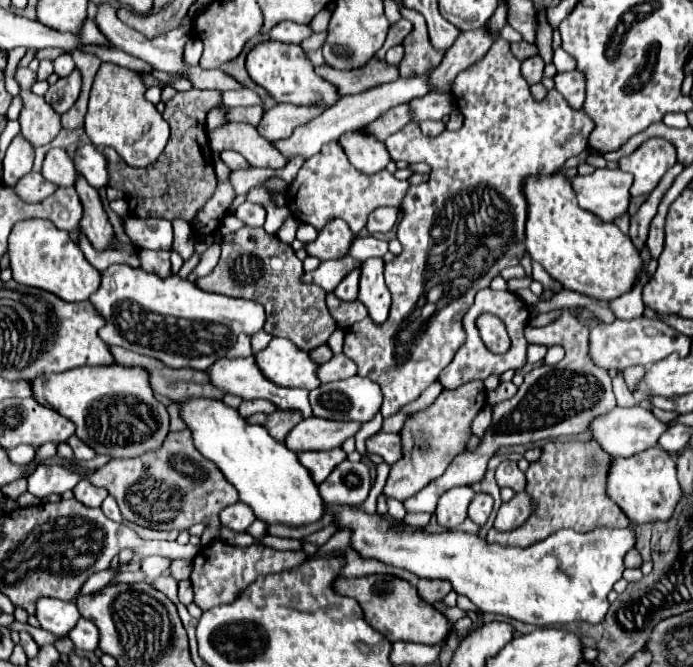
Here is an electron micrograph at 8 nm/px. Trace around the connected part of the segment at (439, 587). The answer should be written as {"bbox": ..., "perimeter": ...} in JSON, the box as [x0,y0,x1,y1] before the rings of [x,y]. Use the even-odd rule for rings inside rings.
{"bbox":[417,581,451,603],"perimeter":[[[417,581],[417,591],[427,603],[433,603],[443,599],[451,591],[451,585],[447,585],[447,581]]]}

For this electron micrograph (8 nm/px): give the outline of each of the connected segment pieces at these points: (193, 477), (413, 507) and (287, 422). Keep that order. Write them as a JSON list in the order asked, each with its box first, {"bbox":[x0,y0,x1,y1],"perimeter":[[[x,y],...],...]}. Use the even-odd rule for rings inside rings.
[{"bbox":[89,429,239,543],"perimeter":[[[189,429],[169,433],[165,443],[161,445],[161,449],[145,453],[143,457],[135,457],[129,461],[127,459],[109,461],[107,465],[99,467],[89,477],[89,481],[97,487],[105,487],[109,491],[109,495],[113,495],[117,499],[123,517],[137,523],[137,525],[151,527],[151,529],[177,529],[177,531],[181,531],[181,529],[189,529],[195,523],[207,523],[207,529],[201,535],[203,543],[219,541],[219,513],[227,505],[239,501],[237,489],[223,477],[221,469],[195,449]]]},{"bbox":[403,311,615,513],"perimeter":[[[563,311],[563,315],[553,321],[547,327],[534,328],[528,325],[524,330],[525,339],[529,343],[543,343],[543,345],[563,345],[565,347],[565,359],[557,365],[543,365],[537,371],[529,371],[525,375],[523,385],[519,387],[517,395],[513,399],[501,401],[493,407],[493,423],[487,429],[485,437],[481,439],[481,445],[477,451],[465,451],[457,455],[447,471],[425,485],[419,493],[403,501],[407,513],[413,511],[427,511],[433,513],[437,499],[449,491],[451,487],[459,485],[473,485],[483,479],[487,461],[491,455],[497,453],[503,445],[519,445],[519,443],[533,443],[539,439],[559,437],[559,435],[575,435],[583,433],[589,425],[589,421],[597,415],[603,415],[615,407],[615,395],[611,389],[611,377],[605,369],[599,369],[593,365],[587,353],[587,337],[589,329],[583,327],[583,323],[571,315],[571,311]]]},{"bbox":[247,411,301,441],"perimeter":[[[275,411],[271,415],[265,415],[265,413],[259,413],[259,415],[251,415],[247,417],[247,423],[257,423],[257,425],[263,425],[269,435],[277,441],[285,441],[287,433],[301,421],[299,413],[285,413],[285,411]]]}]

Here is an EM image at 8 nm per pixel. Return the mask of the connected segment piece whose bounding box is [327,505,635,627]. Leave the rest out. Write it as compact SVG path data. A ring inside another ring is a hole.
M327 505L327 509L335 513L335 521L339 523L339 527L353 529L355 537L351 537L351 547L357 549L363 557L409 569L421 579L449 579L453 591L469 597L479 609L537 627L563 627L573 621L591 625L601 623L609 609L607 593L613 589L615 581L621 579L621 573L625 569L623 557L635 545L635 533L631 529L595 529L589 533L563 529L529 547L501 547L487 545L485 539L463 531L397 533L397 529L381 521L379 515L367 515L363 511L351 509L349 505Z

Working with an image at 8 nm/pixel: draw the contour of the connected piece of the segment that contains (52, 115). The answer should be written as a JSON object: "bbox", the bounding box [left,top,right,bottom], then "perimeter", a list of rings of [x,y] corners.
{"bbox":[15,67,63,147],"perimeter":[[[29,67],[17,69],[15,81],[21,85],[21,99],[23,99],[23,109],[19,115],[21,123],[21,133],[25,139],[29,139],[35,147],[45,145],[57,137],[57,133],[63,129],[61,127],[61,115],[55,113],[43,97],[35,95],[31,87],[35,85],[35,71]]]}

